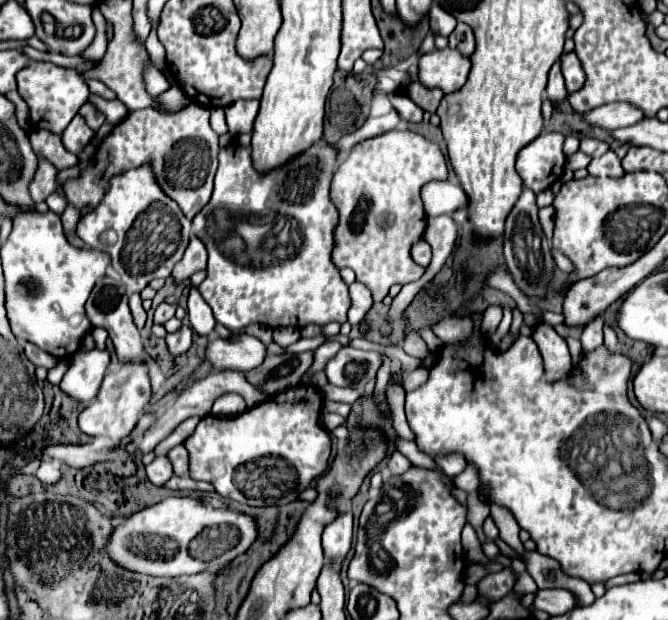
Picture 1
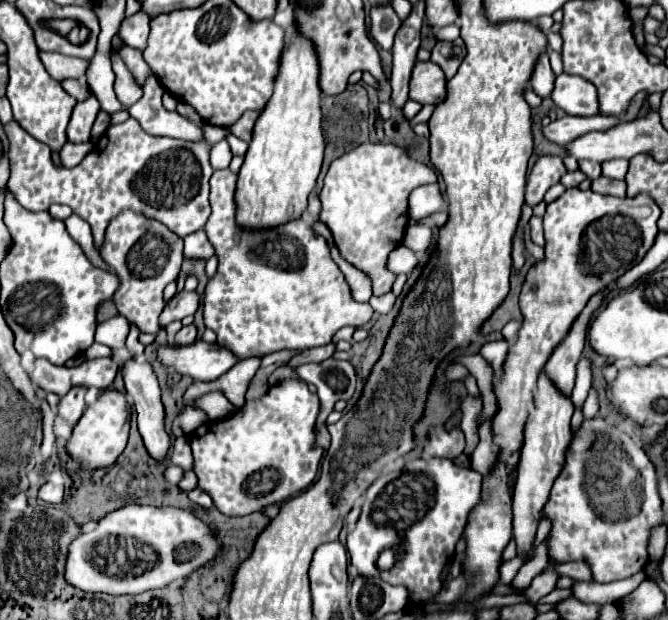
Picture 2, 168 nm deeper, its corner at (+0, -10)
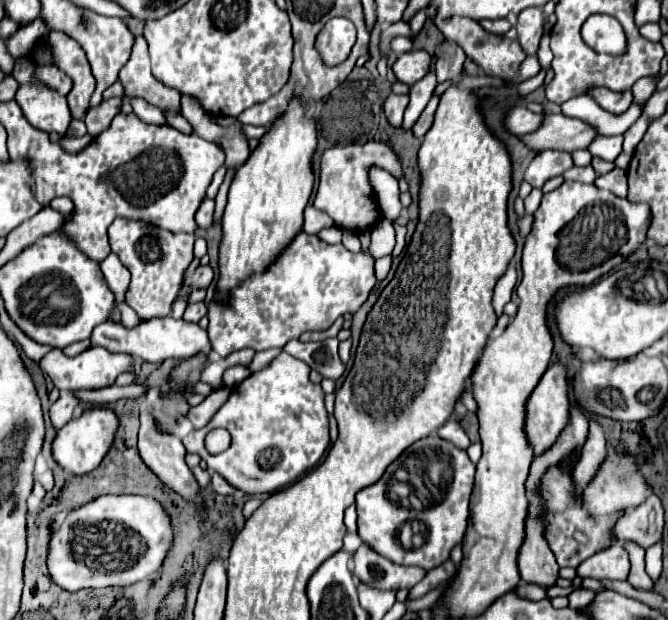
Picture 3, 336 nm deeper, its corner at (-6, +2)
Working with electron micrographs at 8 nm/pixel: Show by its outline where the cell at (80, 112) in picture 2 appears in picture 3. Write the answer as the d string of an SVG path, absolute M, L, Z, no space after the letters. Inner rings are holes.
M54 30L42 36L40 42L42 46L48 46L52 54L52 64L62 72L66 72L74 82L74 88L68 92L68 106L70 106L72 118L84 118L90 94L96 84L84 50L68 34L54 32Z

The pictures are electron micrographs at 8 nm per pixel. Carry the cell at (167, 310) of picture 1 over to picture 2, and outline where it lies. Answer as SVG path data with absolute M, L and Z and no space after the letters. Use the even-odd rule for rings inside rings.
M178 292L162 310L160 314L160 328L166 328L170 322L174 320L182 320L190 314L194 314L198 308L198 298L196 298L196 292Z

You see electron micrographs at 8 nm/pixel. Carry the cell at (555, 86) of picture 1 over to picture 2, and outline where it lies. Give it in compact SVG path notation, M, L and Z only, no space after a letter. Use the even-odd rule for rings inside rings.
M542 56L540 64L536 66L536 72L532 74L532 90L542 98L550 98L554 90L554 80L556 80L556 74L550 68L548 56Z

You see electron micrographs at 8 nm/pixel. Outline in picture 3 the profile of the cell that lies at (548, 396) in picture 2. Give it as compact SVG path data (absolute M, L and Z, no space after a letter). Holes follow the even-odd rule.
M536 488L530 498L528 520L526 520L526 540L520 548L518 556L518 574L528 584L538 584L542 588L552 588L558 580L560 566L550 552L546 538L544 538L544 524L542 524L542 498L540 490Z

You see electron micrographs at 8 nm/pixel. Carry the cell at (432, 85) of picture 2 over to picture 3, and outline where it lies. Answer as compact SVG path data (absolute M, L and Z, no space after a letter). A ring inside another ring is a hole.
M412 50L402 54L394 64L392 64L392 72L396 76L398 82L404 82L408 86L416 84L418 80L422 80L430 68L430 60L432 56L424 50Z

